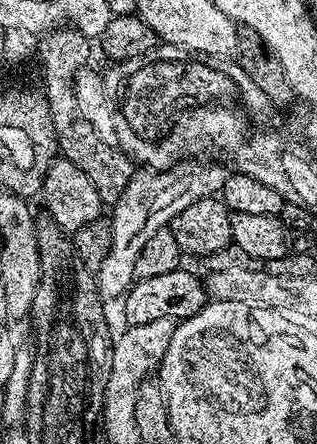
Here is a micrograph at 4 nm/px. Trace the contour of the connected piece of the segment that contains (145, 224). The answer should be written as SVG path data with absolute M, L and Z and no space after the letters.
M185 159L165 170L154 170L148 167L136 168L131 179L116 196L114 217L110 221L112 227L112 247L107 255L106 264L112 267L111 272L103 269L98 275L98 288L128 290L136 278L135 263L139 253L147 245L147 241L155 232L172 224L174 218L191 207L199 199L216 196L224 188L229 178L228 168L215 163L199 163Z

